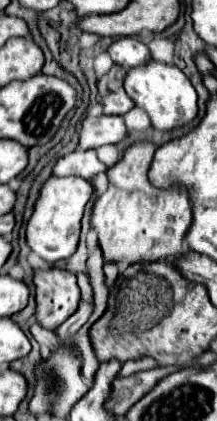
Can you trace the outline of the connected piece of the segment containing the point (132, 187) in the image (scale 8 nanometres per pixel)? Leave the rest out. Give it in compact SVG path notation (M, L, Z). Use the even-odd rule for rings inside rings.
M135 142L131 148L127 148L125 156L113 168L107 170L109 188L97 198L97 202L91 210L91 228L97 232L97 240L99 240L105 262L151 264L151 262L161 262L161 260L175 262L183 256L183 238L193 220L191 206L187 200L187 194L181 188L159 190L149 184L147 170L149 170L153 154L155 154L155 146L151 142Z

